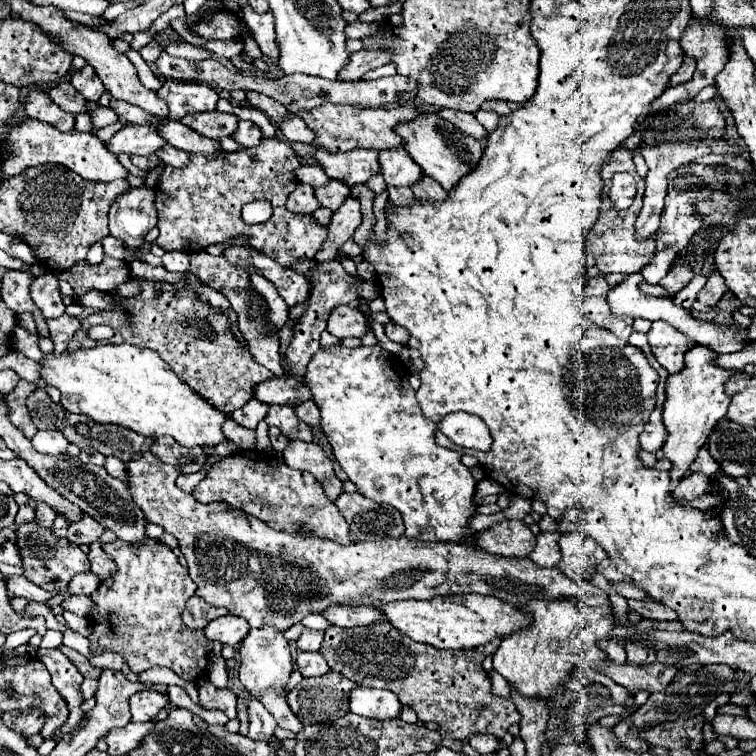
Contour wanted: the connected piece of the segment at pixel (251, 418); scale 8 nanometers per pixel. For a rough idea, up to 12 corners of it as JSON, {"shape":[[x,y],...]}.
{"shape":[[250,398],[232,412],[240,426],[256,428],[270,406]]}

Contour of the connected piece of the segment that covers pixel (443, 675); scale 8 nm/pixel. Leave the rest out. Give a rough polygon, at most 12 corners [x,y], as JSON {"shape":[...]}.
{"shape":[[392,624],[330,626],[320,654],[392,690],[422,722],[502,738],[520,712],[482,662],[440,652]]}

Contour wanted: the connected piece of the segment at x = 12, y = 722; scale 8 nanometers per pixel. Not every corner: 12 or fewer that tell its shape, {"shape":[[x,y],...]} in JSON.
{"shape":[[4,712],[2,720],[20,736],[40,732],[40,712]]}

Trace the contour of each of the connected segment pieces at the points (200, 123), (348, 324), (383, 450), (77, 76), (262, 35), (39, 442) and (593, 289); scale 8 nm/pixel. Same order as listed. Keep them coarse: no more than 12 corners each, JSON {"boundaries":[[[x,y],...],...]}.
{"boundaries":[[[212,110],[180,122],[208,138],[236,132],[236,114]],[[356,306],[332,310],[326,330],[338,340],[362,338],[366,316]],[[384,348],[312,356],[340,468],[404,536],[476,544],[476,480]],[[92,66],[72,74],[72,84],[86,100],[106,90]],[[247,4],[243,20],[262,53],[277,59],[272,11],[258,14]],[[60,430],[36,432],[32,444],[42,454],[62,454],[70,442]],[[602,276],[590,278],[584,296],[606,296],[610,286]]]}

